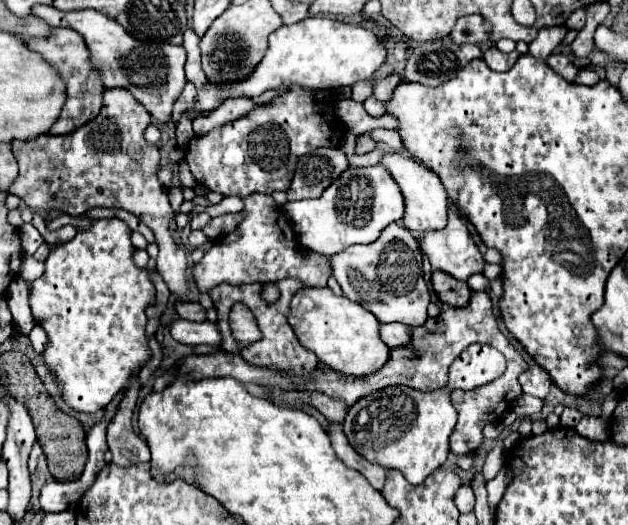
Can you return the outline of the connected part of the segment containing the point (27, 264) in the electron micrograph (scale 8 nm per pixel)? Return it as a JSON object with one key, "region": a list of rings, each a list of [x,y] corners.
{"region":[[[30,256],[30,258],[24,258],[22,272],[20,272],[20,274],[24,276],[24,280],[32,282],[32,280],[40,278],[40,276],[42,276],[42,272],[44,272],[44,262],[38,262],[38,260],[34,260],[32,256]]]}

